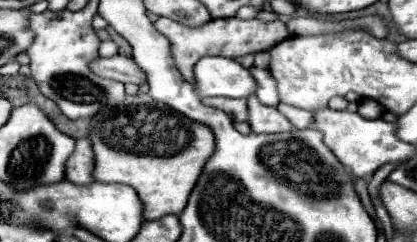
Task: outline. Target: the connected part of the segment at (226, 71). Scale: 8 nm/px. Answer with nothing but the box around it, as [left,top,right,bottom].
[195,57,255,97]

